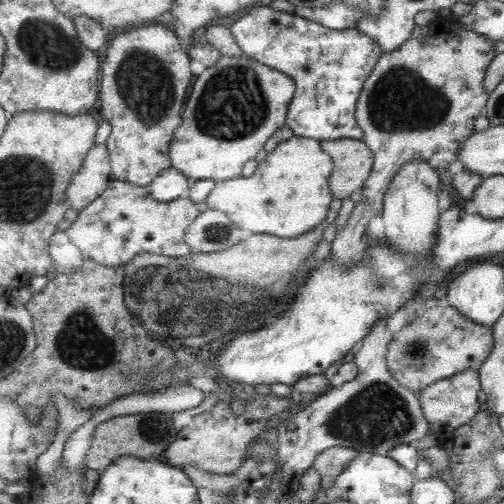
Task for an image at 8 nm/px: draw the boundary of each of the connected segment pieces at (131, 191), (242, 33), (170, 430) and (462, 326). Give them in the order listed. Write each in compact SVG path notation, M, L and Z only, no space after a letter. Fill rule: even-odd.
M115 180L93 204L83 208L74 221L59 222L57 232L66 232L71 242L95 263L121 267L142 253L169 257L191 254L191 248L184 239L199 215L201 210L191 198L161 202L152 196L150 187Z
M257 4L231 26L246 56L284 72L296 81L297 92L286 126L297 136L320 141L364 138L356 117L357 102L385 50L358 28L335 31L317 21Z
M159 411L141 412L141 414L115 416L101 422L93 434L93 442L86 456L86 467L102 472L115 464L121 456L137 456L141 460L164 457L171 443L177 440L178 431L173 426L173 418L170 413Z
M431 304L419 314L417 319L395 333L393 341L389 343L388 370L405 388L419 393L433 383L457 374L464 374L467 370L480 371L481 366L495 350L495 343L494 327L479 324L450 305L440 308Z

